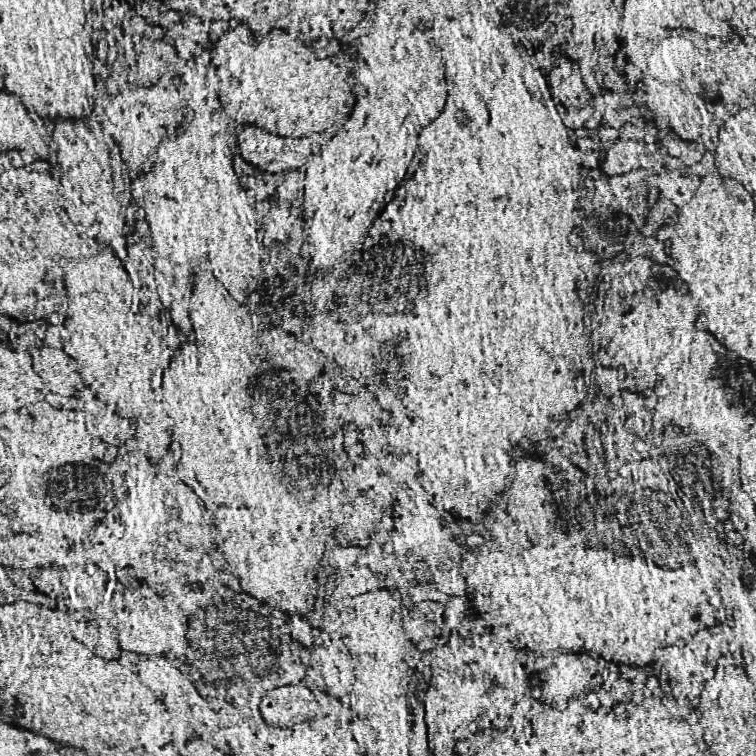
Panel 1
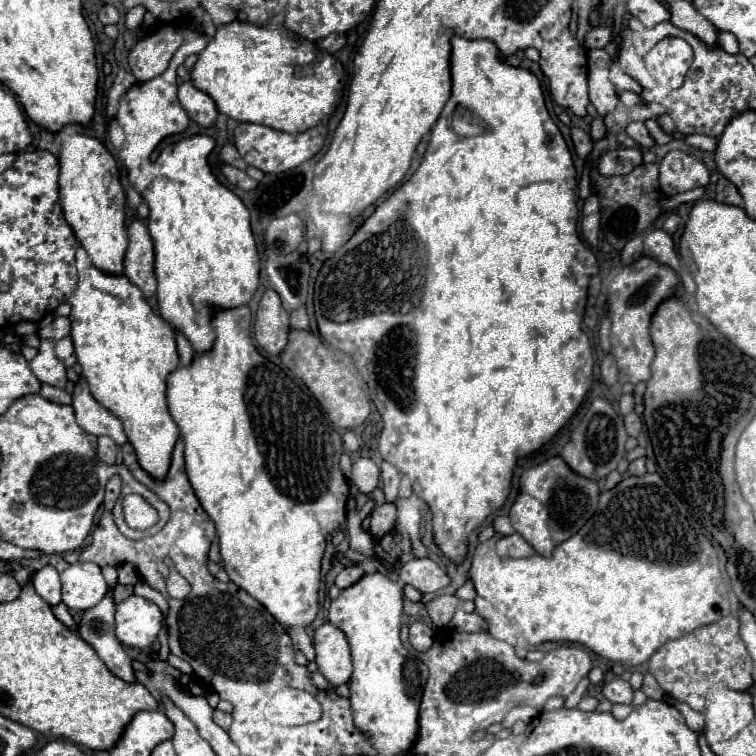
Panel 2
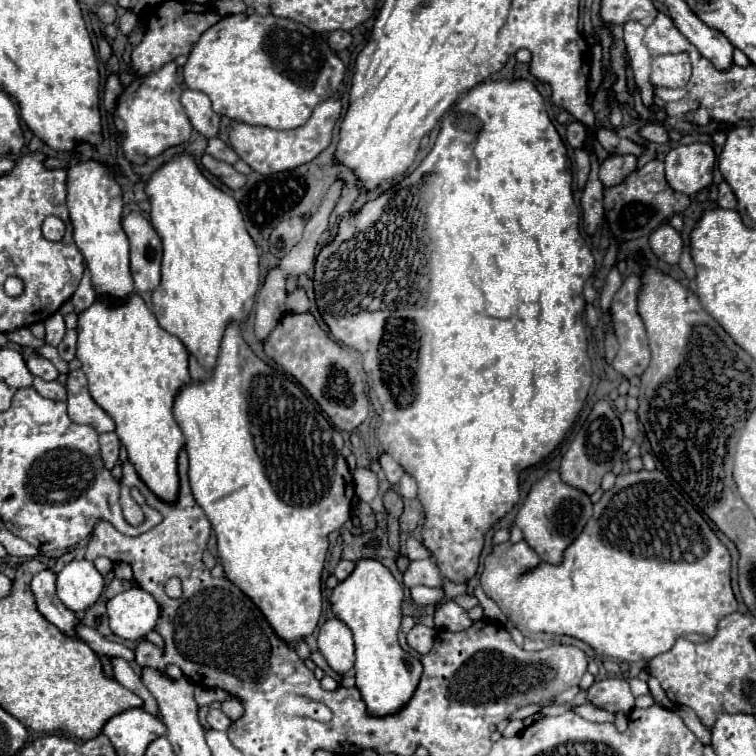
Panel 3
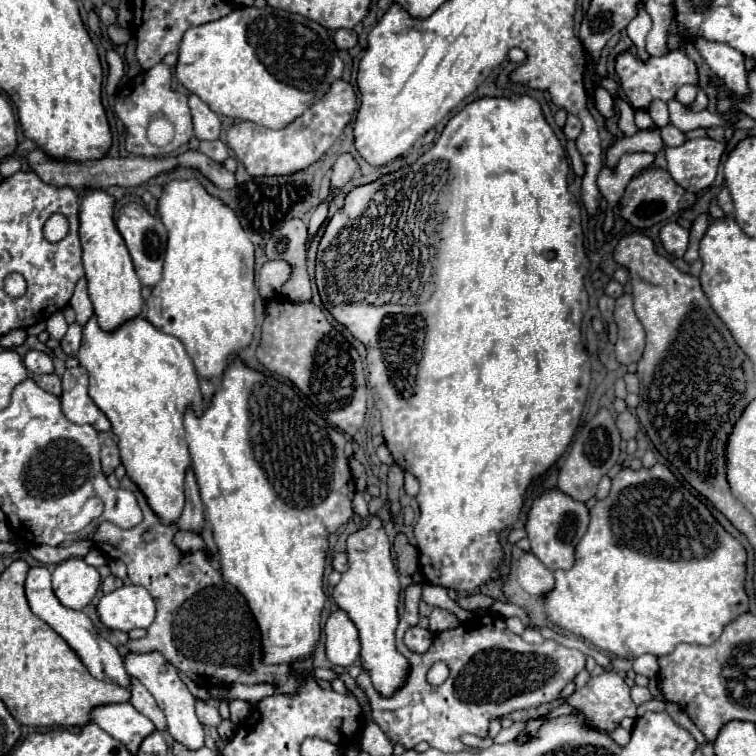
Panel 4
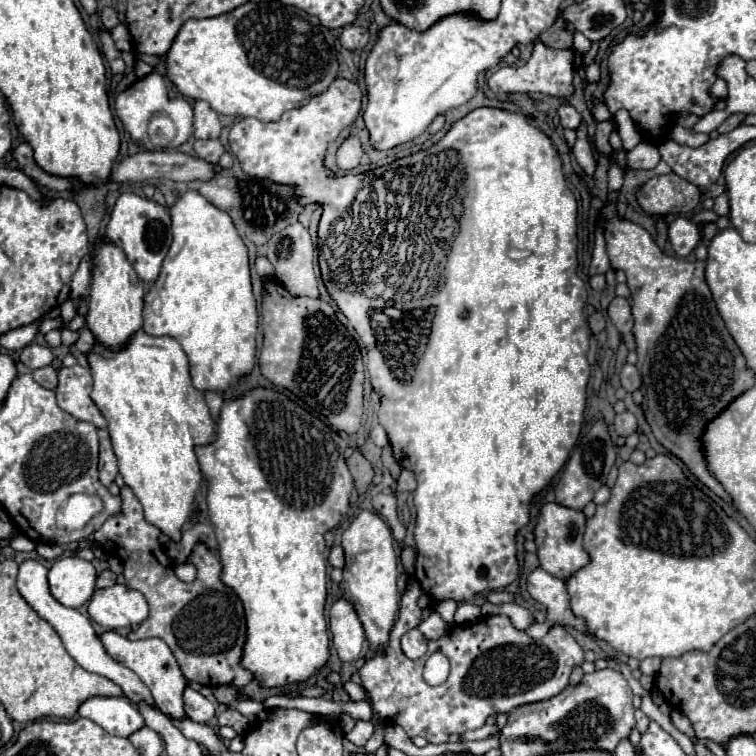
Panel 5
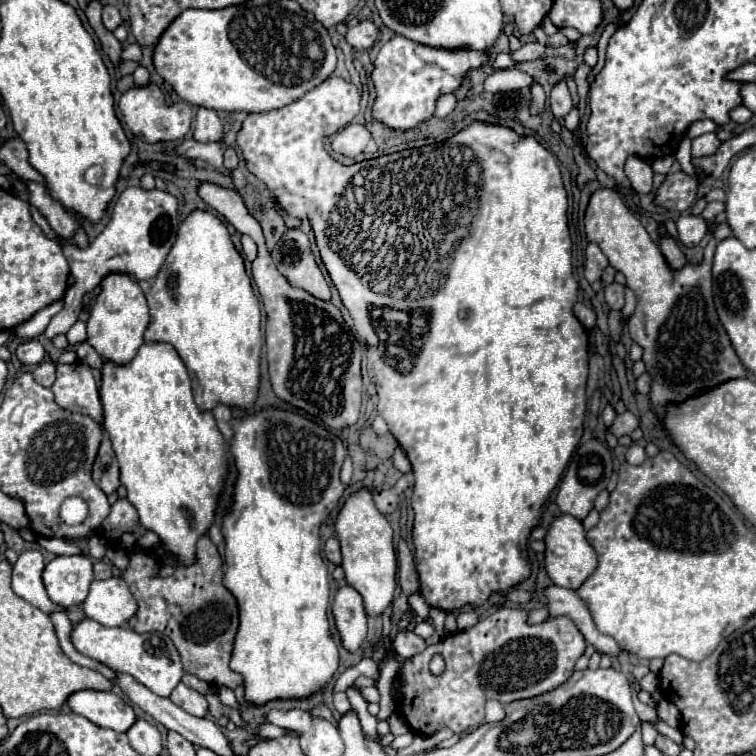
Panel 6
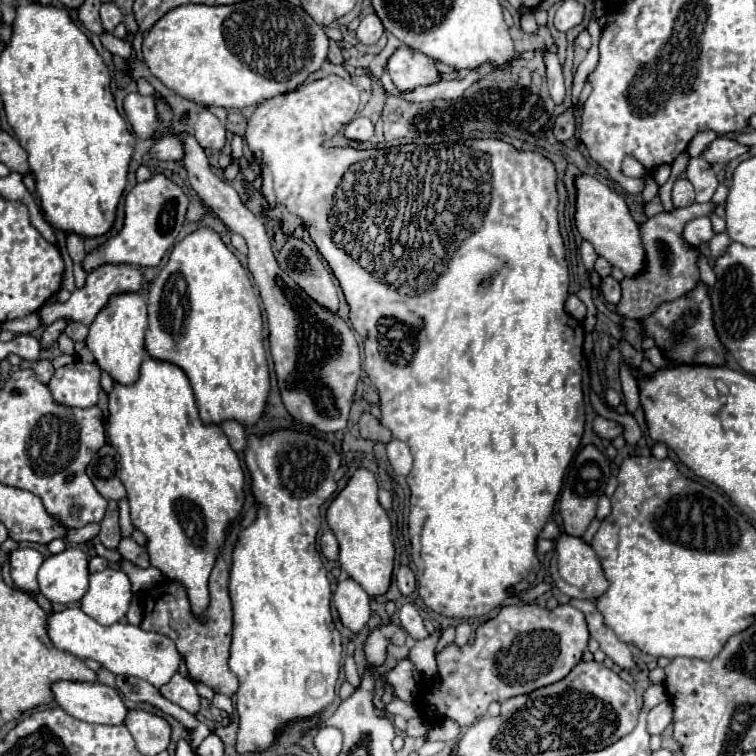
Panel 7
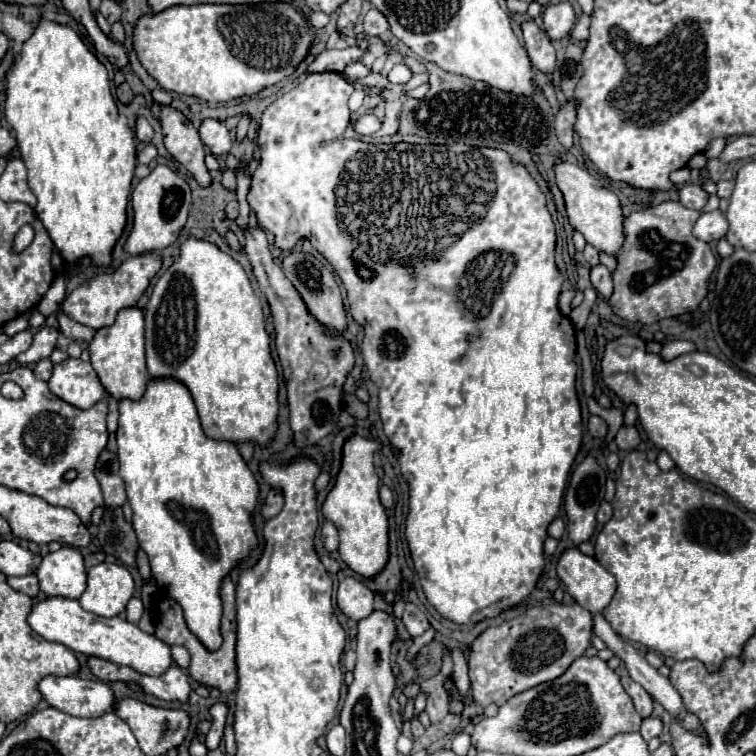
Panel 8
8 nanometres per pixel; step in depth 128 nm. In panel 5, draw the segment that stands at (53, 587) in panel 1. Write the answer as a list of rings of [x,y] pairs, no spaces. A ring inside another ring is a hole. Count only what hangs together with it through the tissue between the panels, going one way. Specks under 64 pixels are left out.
[[[24,560],[24,562],[20,564],[20,568],[18,568],[16,588],[18,588],[20,596],[22,596],[48,624],[52,624],[52,628],[54,628],[54,630],[58,632],[58,636],[62,638],[66,652],[68,652],[84,670],[94,672],[94,674],[100,674],[100,676],[104,676],[104,678],[116,682],[116,684],[124,690],[124,696],[126,696],[130,702],[134,702],[134,704],[146,702],[148,706],[152,706],[154,710],[158,710],[158,706],[154,704],[154,698],[152,698],[148,686],[146,686],[132,670],[128,670],[126,666],[122,666],[120,662],[116,662],[114,658],[110,658],[110,656],[106,654],[104,646],[100,644],[100,640],[98,640],[98,636],[96,636],[96,632],[94,632],[94,628],[92,628],[92,622],[90,622],[84,614],[80,614],[78,610],[62,606],[62,604],[50,594],[46,574],[48,574],[48,570],[46,570],[46,566],[44,566],[42,562],[38,562],[38,560]]]

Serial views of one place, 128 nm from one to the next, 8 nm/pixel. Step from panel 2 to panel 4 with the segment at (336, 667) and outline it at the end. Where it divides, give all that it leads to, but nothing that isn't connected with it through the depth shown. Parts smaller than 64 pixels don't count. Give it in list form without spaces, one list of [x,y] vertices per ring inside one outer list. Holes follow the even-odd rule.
[[[344,610],[330,614],[324,626],[326,656],[334,666],[352,666],[360,656],[358,630]]]

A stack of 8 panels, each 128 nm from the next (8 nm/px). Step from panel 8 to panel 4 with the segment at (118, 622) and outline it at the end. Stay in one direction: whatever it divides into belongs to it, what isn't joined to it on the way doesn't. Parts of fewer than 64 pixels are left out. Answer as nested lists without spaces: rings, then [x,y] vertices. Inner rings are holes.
[[[128,652],[124,658],[126,672],[132,678],[138,678],[146,690],[154,696],[156,704],[164,712],[168,720],[168,732],[174,740],[180,740],[188,748],[202,748],[204,746],[204,726],[196,718],[194,712],[194,696],[186,688],[186,684],[180,680],[178,670],[160,654],[160,652]]]

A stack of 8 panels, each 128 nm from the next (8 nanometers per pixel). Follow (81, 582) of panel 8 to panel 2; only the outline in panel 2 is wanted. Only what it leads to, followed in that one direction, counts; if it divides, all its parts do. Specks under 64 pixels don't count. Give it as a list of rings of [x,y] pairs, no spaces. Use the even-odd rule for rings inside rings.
[[[76,562],[62,574],[62,602],[72,610],[88,610],[96,606],[108,590],[98,564]]]

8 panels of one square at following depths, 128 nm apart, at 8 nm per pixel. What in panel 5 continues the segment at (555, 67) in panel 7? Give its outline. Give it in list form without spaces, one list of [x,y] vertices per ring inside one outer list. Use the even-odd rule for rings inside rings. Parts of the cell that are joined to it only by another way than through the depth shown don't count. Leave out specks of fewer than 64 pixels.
[[[560,104],[558,108],[558,116],[560,116],[560,124],[564,128],[578,128],[580,126],[580,114],[574,110],[574,106],[570,104]]]

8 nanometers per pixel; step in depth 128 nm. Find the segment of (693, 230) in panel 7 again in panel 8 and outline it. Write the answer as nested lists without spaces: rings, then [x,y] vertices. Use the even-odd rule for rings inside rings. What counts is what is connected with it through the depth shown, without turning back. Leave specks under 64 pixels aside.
[[[720,210],[704,212],[694,226],[694,236],[708,244],[718,242],[720,238],[726,236],[726,232],[728,232],[728,220]]]

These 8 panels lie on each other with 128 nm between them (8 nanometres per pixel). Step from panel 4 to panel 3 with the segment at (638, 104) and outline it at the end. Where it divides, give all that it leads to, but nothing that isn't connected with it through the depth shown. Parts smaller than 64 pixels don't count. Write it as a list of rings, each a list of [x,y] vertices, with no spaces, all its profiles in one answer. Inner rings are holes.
[[[666,54],[652,60],[650,82],[654,88],[682,88],[690,80],[690,58],[686,54]]]

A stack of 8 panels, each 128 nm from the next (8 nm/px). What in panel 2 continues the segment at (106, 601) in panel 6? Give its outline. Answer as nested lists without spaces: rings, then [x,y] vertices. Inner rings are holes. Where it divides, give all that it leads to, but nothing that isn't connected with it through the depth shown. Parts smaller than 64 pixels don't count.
[[[128,596],[116,604],[116,636],[126,646],[148,648],[160,630],[160,610],[142,596]]]

